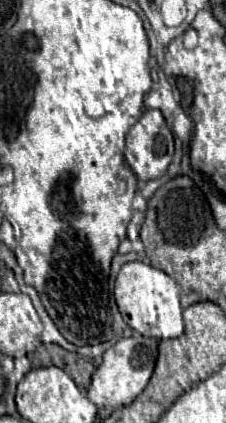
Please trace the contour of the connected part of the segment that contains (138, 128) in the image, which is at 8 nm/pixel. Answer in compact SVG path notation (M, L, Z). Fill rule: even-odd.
M146 110L126 134L124 158L138 180L160 178L174 154L174 136L166 126L160 110Z

